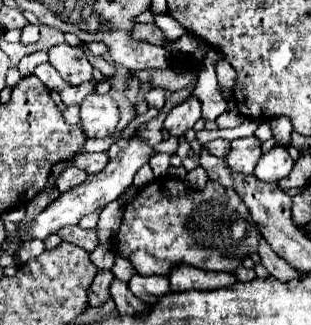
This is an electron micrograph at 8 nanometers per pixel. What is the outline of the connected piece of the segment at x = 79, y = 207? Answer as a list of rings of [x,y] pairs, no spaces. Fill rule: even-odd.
[[[137,135],[131,137],[129,147],[123,149],[115,159],[109,159],[109,163],[107,163],[107,167],[105,167],[103,171],[89,175],[87,181],[83,181],[81,185],[69,189],[69,191],[63,193],[59,199],[51,201],[51,203],[35,217],[35,223],[33,223],[33,227],[31,227],[31,235],[37,237],[37,239],[45,239],[47,235],[57,233],[61,227],[77,225],[83,215],[89,215],[89,213],[93,213],[93,211],[97,211],[97,209],[103,209],[107,203],[119,199],[119,195],[125,193],[125,189],[133,183],[135,171],[137,171],[141,165],[145,165],[153,153],[155,153],[155,151],[153,151],[149,145],[141,143],[141,139],[139,139]]]

